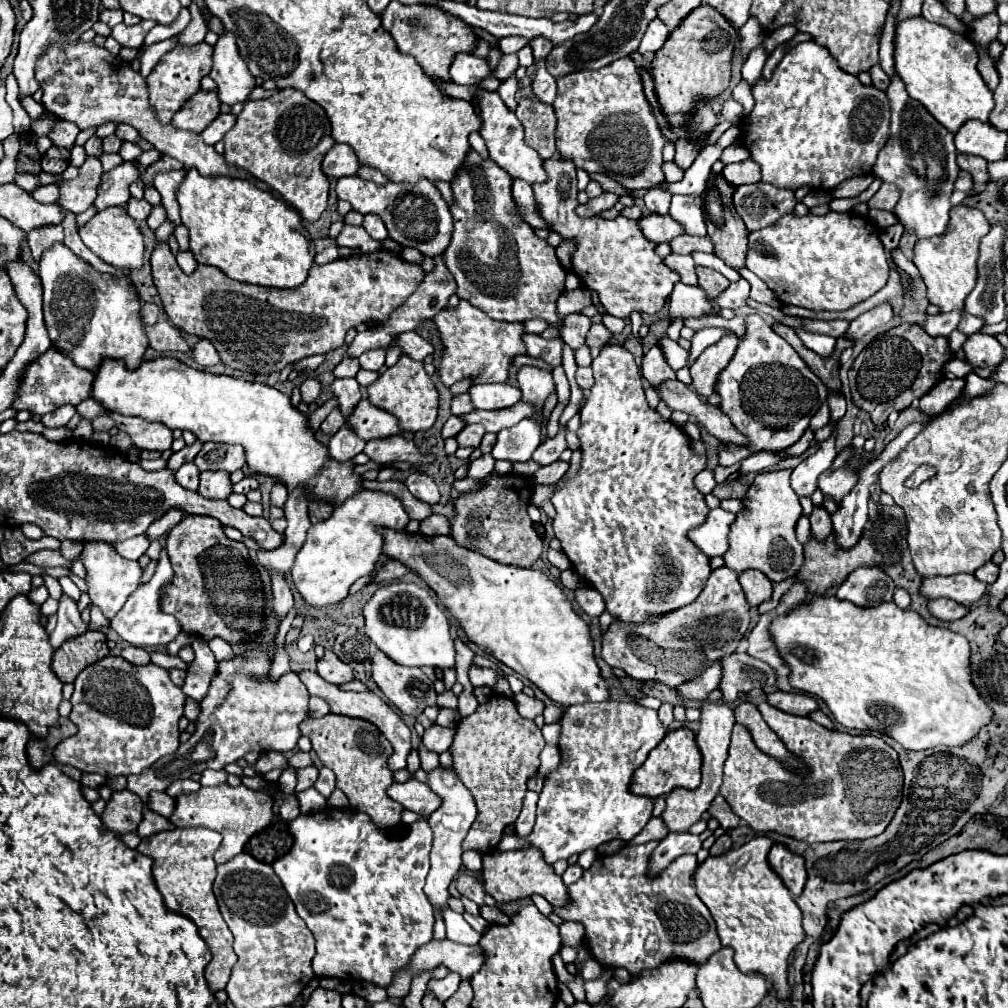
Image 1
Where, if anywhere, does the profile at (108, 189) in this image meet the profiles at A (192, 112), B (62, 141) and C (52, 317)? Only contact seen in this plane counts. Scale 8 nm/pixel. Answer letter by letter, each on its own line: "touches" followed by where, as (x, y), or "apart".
A: apart
B: apart
C: apart

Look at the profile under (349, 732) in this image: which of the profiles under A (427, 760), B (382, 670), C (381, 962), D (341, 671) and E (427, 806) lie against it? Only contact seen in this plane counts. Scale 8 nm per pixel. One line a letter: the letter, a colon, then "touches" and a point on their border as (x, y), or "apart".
A: apart
B: apart
C: touches (373, 820)
D: apart
E: touches (392, 798)

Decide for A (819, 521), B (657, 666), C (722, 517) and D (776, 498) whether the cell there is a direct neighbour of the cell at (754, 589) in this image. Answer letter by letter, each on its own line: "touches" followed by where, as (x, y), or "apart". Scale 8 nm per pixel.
A: apart
B: touches (743, 591)
C: apart
D: touches (758, 571)

